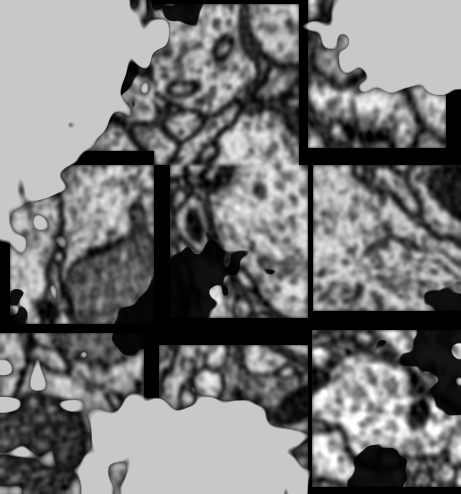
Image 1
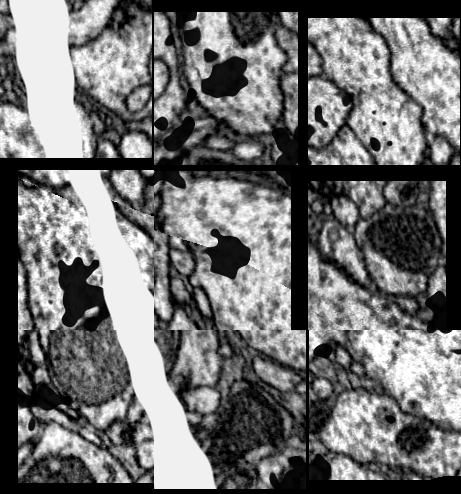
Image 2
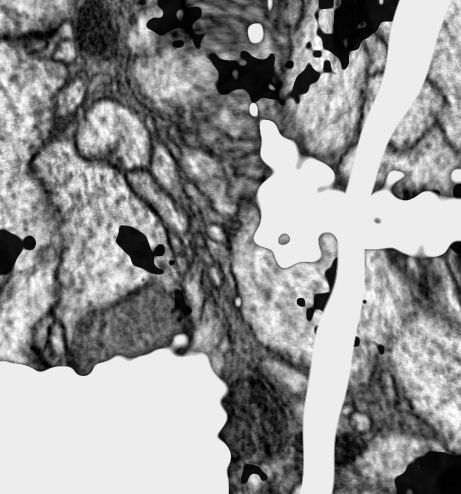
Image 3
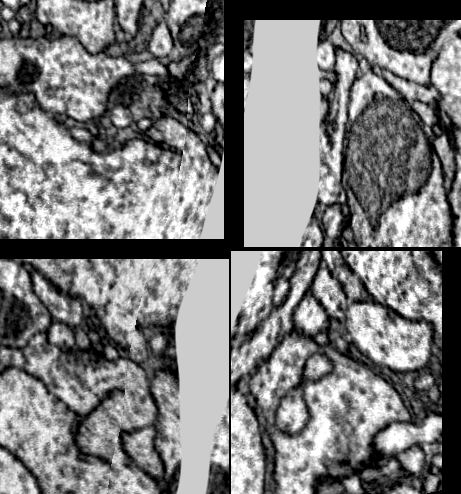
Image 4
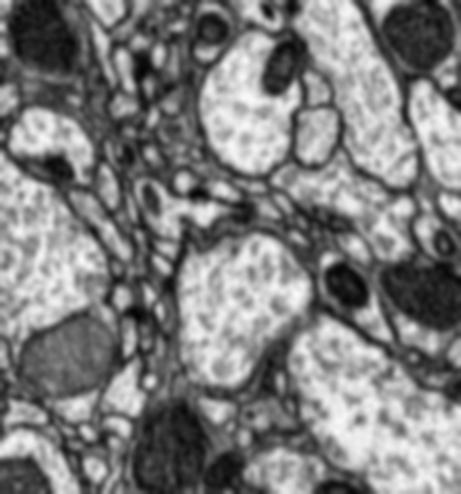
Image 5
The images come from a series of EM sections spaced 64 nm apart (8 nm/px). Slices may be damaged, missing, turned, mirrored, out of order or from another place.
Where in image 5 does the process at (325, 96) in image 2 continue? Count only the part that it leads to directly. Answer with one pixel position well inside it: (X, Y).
(319, 128)

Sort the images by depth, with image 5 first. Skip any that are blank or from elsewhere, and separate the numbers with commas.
5, 3, 2, 4, 1

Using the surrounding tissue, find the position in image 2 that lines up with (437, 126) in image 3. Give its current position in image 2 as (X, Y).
(345, 122)

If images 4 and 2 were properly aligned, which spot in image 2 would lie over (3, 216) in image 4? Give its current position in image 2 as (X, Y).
(384, 311)

